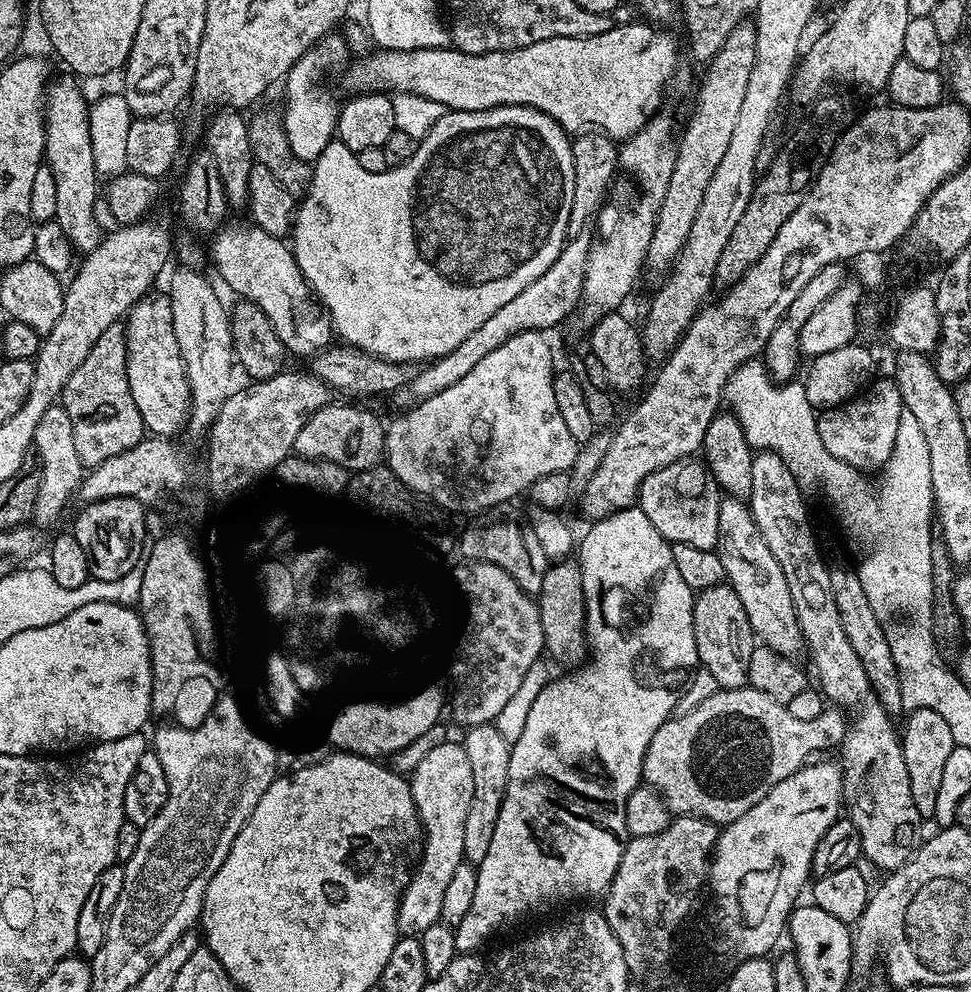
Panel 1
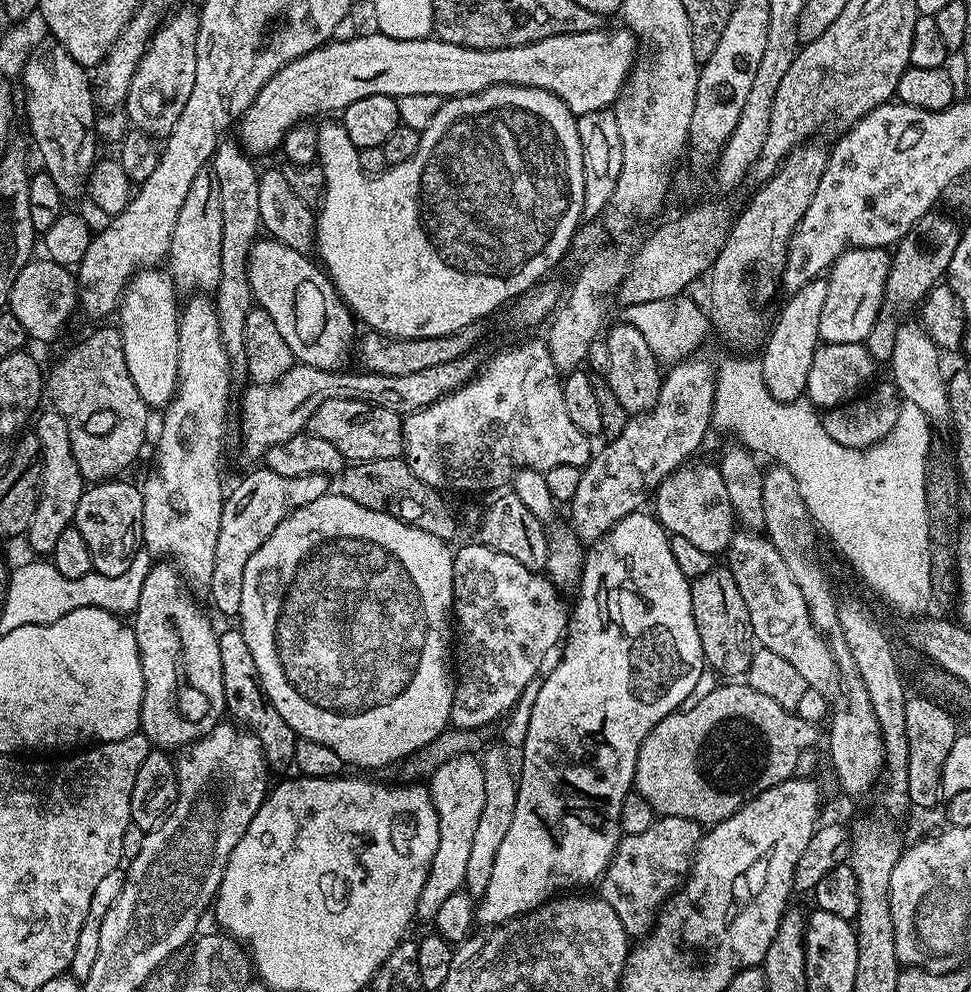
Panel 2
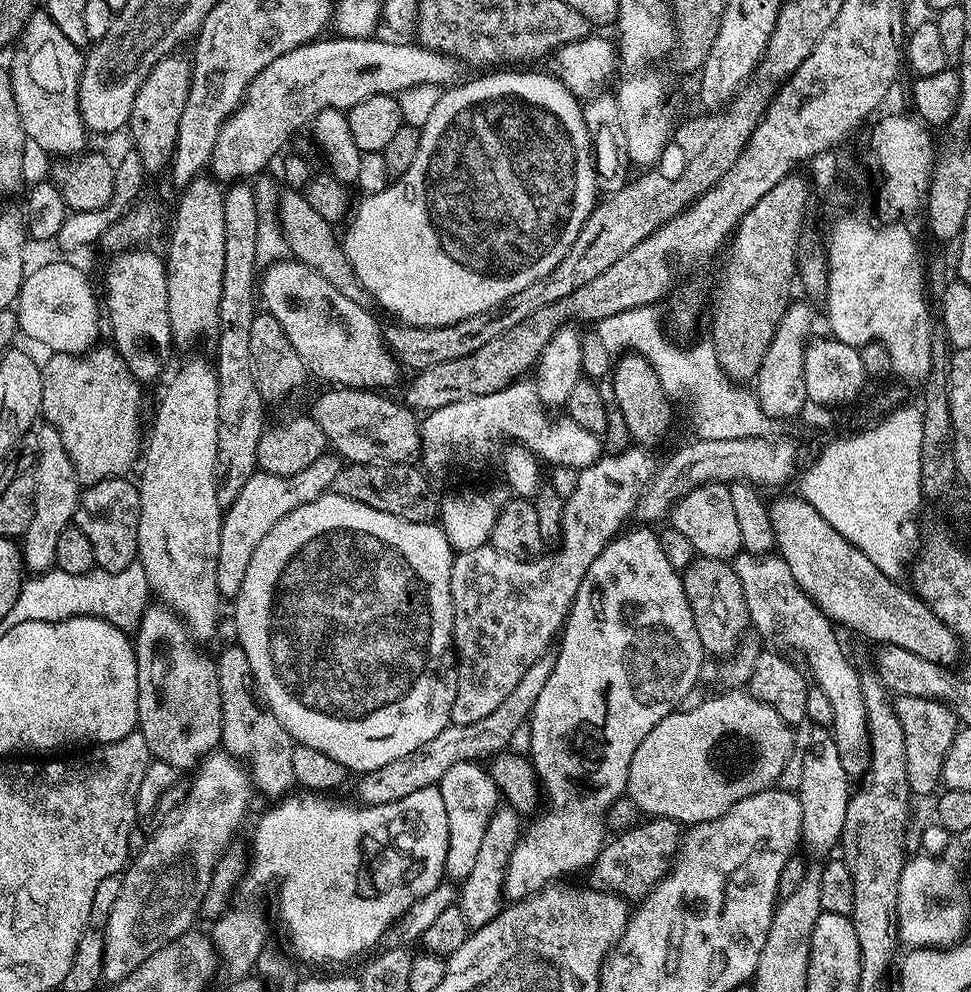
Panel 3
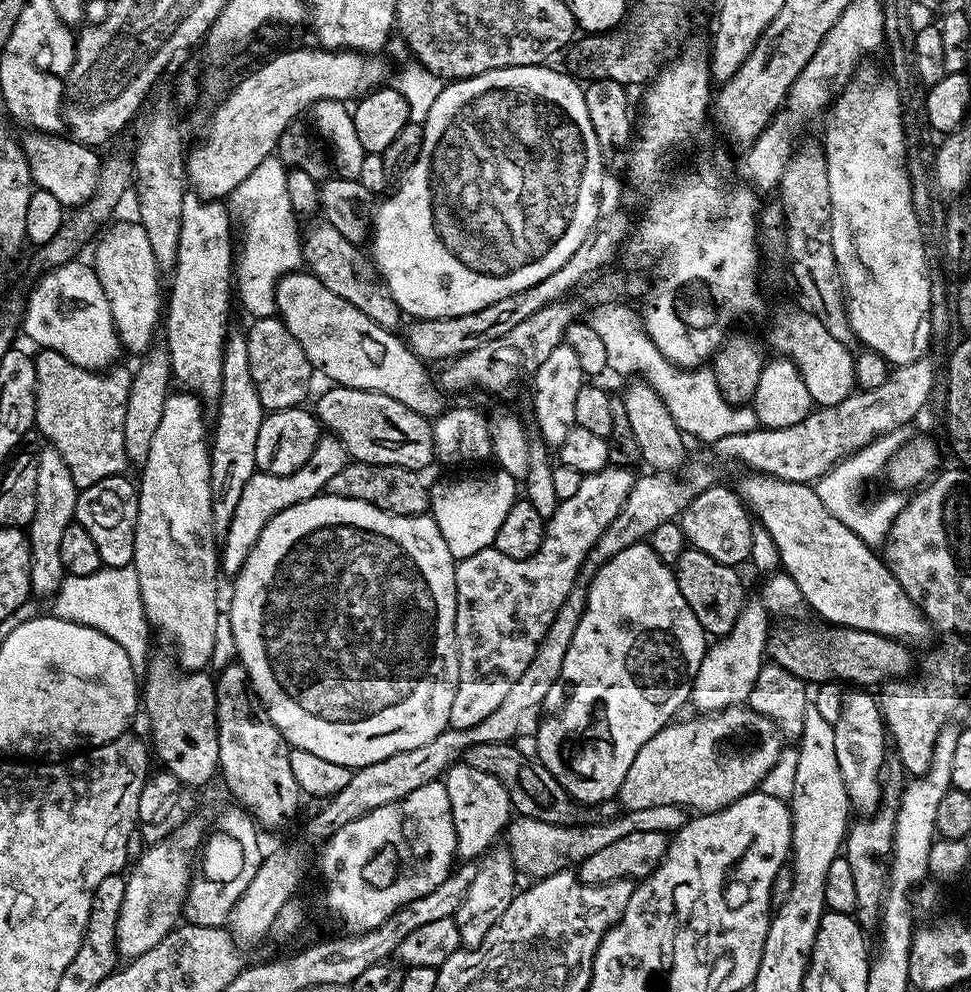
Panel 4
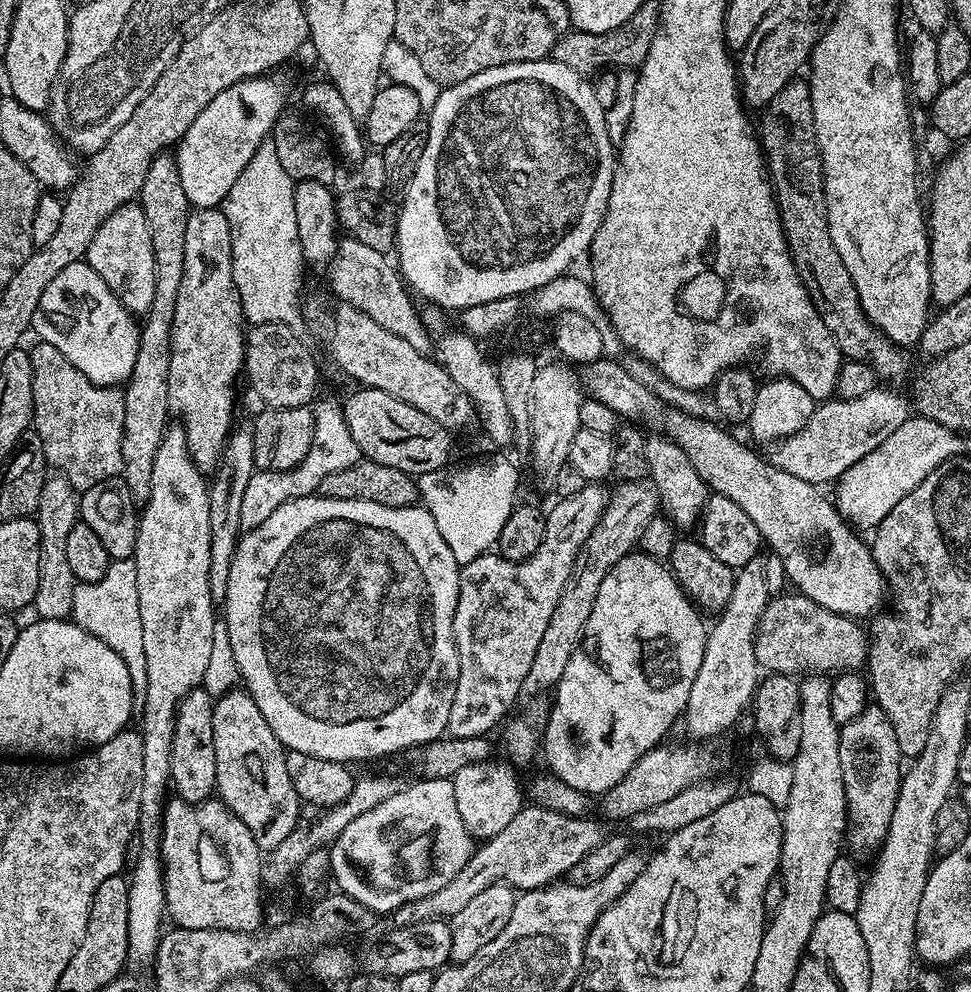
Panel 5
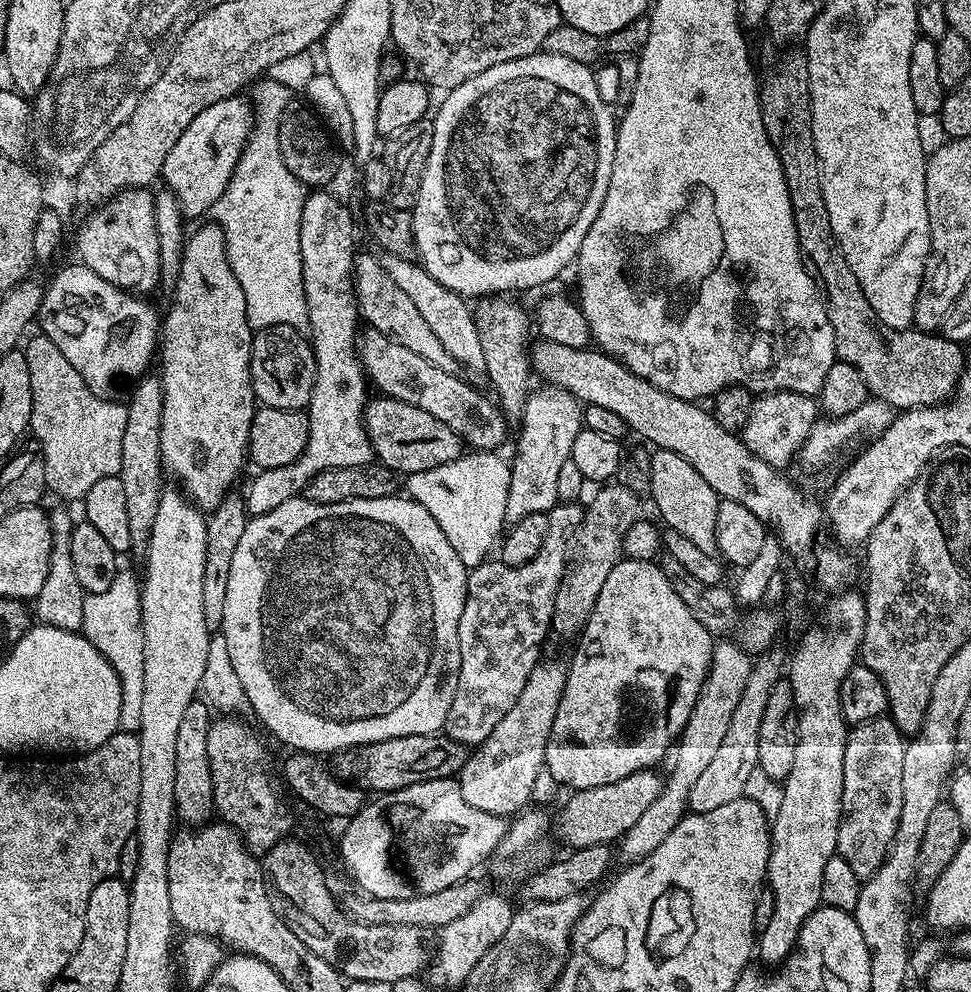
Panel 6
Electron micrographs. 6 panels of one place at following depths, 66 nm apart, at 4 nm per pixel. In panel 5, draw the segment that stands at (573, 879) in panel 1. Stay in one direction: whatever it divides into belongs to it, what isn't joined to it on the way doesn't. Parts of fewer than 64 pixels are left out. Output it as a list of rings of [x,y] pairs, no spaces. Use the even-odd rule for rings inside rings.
[[[633,550],[602,578],[584,636],[556,684],[556,697],[550,700],[542,756],[552,767],[551,775],[566,782],[566,786],[574,786],[574,790],[599,797],[609,792],[642,754],[657,747],[663,741],[660,739],[673,731],[673,724],[683,717],[684,707],[688,705],[698,666],[702,666],[706,624],[700,621],[699,615],[697,605],[688,599],[667,563],[642,551]]]

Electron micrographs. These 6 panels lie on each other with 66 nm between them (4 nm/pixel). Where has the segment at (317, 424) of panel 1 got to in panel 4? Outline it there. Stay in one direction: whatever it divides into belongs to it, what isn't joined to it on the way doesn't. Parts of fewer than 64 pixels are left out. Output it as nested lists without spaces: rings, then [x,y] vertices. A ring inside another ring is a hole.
[[[328,386],[316,400],[314,415],[331,435],[342,442],[353,461],[361,464],[389,464],[423,473],[434,464],[436,447],[432,433],[433,421],[427,416],[370,390]]]

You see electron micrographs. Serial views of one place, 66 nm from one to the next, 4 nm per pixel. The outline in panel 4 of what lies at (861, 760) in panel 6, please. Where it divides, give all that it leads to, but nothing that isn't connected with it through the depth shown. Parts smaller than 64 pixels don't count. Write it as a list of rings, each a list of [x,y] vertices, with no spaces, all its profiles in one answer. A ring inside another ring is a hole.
[[[852,690],[844,698],[842,714],[838,722],[832,725],[834,730],[834,751],[838,758],[838,770],[842,770],[842,782],[846,782],[846,794],[849,805],[856,808],[857,813],[871,814],[880,807],[882,799],[882,777],[884,766],[890,756],[890,737],[884,727],[884,715],[880,713],[880,701],[871,691]]]

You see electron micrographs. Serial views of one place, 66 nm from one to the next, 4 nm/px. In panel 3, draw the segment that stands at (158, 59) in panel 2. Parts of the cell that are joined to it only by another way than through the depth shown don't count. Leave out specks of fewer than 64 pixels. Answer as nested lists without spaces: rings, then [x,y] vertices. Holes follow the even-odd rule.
[[[179,55],[162,58],[154,66],[154,70],[146,74],[146,82],[142,82],[134,98],[134,106],[130,110],[130,118],[126,125],[127,131],[132,131],[131,143],[134,149],[141,156],[147,171],[152,174],[159,168],[164,170],[169,167],[178,138],[182,110],[190,94],[192,64],[187,59],[184,61]]]

